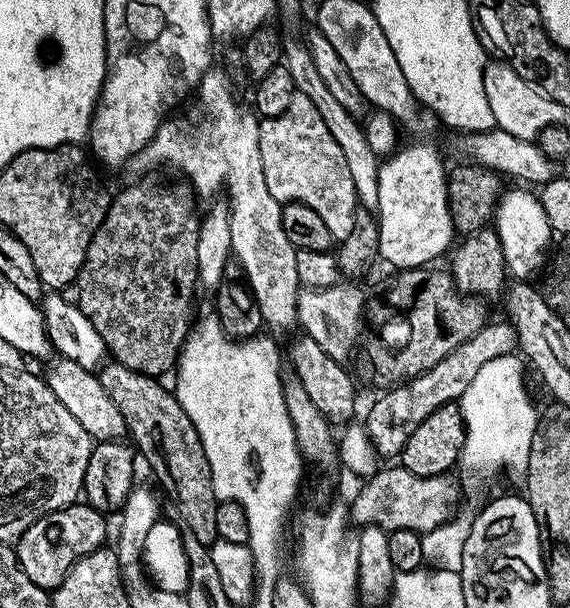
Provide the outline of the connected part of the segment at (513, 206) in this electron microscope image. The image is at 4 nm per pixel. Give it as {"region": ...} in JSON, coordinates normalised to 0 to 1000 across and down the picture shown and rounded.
{"region":[[[905,304],[900,314],[886,313],[879,319],[877,332],[870,337],[870,350],[867,355],[867,372],[874,390],[881,396],[881,410],[884,411],[884,436],[889,451],[905,462],[926,462],[935,456],[932,452],[946,454],[951,441],[956,438],[958,428],[963,424],[965,413],[961,398],[972,393],[972,382],[965,363],[958,363],[958,347],[951,344],[947,336],[946,319],[935,317],[933,321],[918,306]]]}

